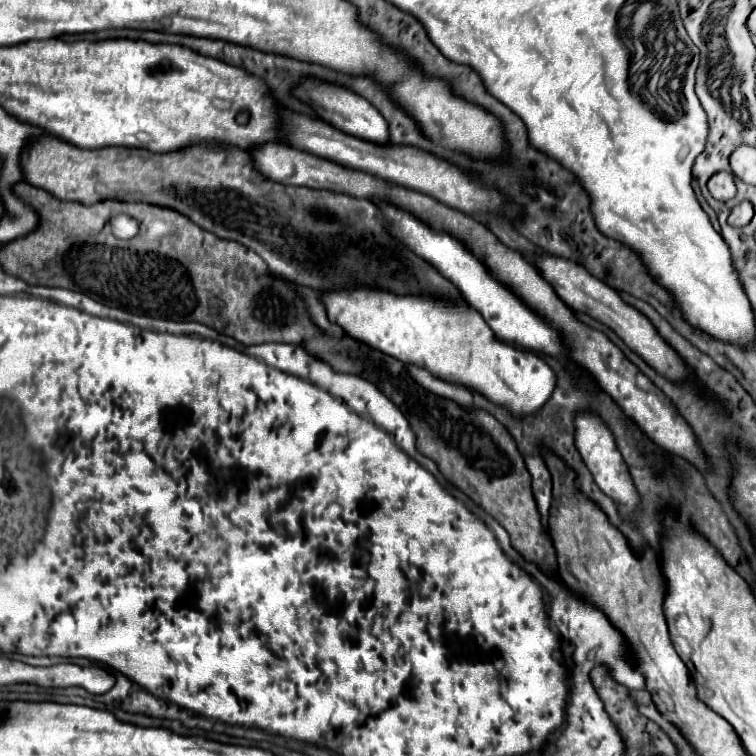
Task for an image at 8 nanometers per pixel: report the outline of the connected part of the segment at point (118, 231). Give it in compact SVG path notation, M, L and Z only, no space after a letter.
M116 215L110 223L112 223L112 233L118 239L132 239L132 237L136 237L140 233L138 221L128 217L128 215Z

